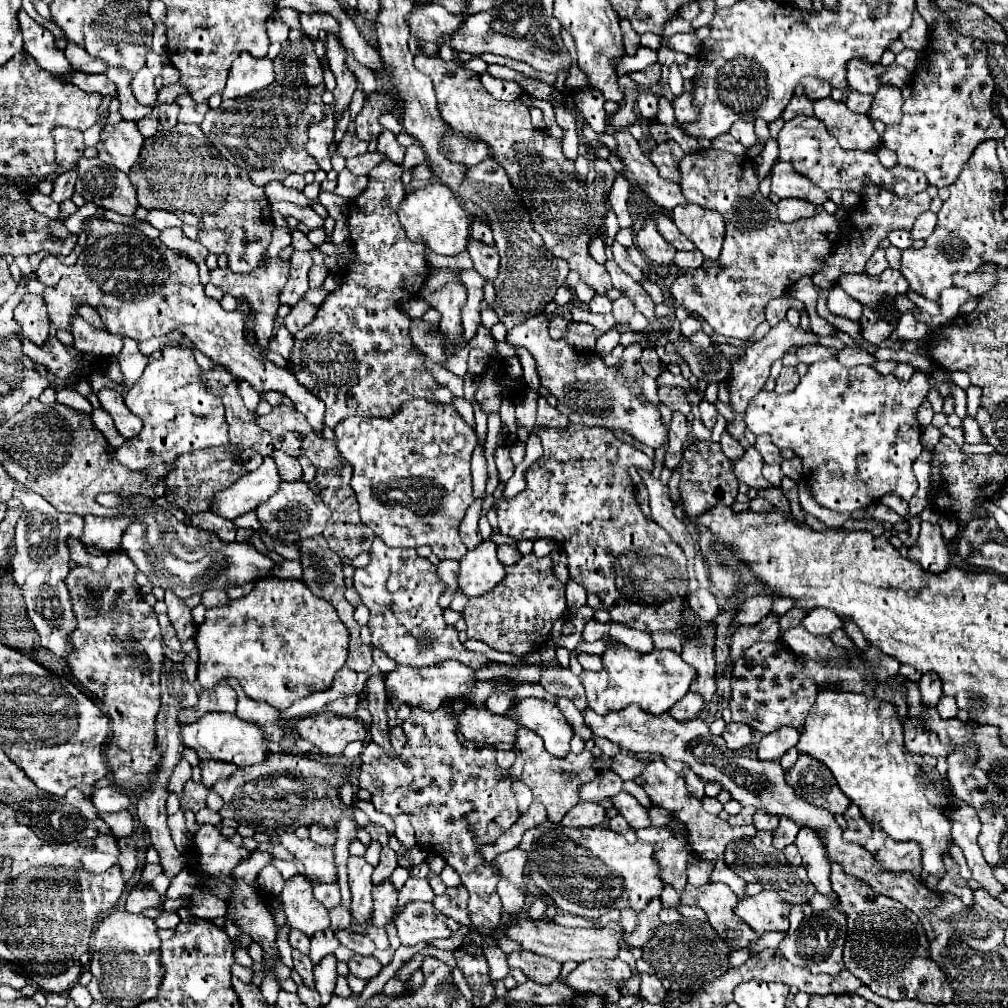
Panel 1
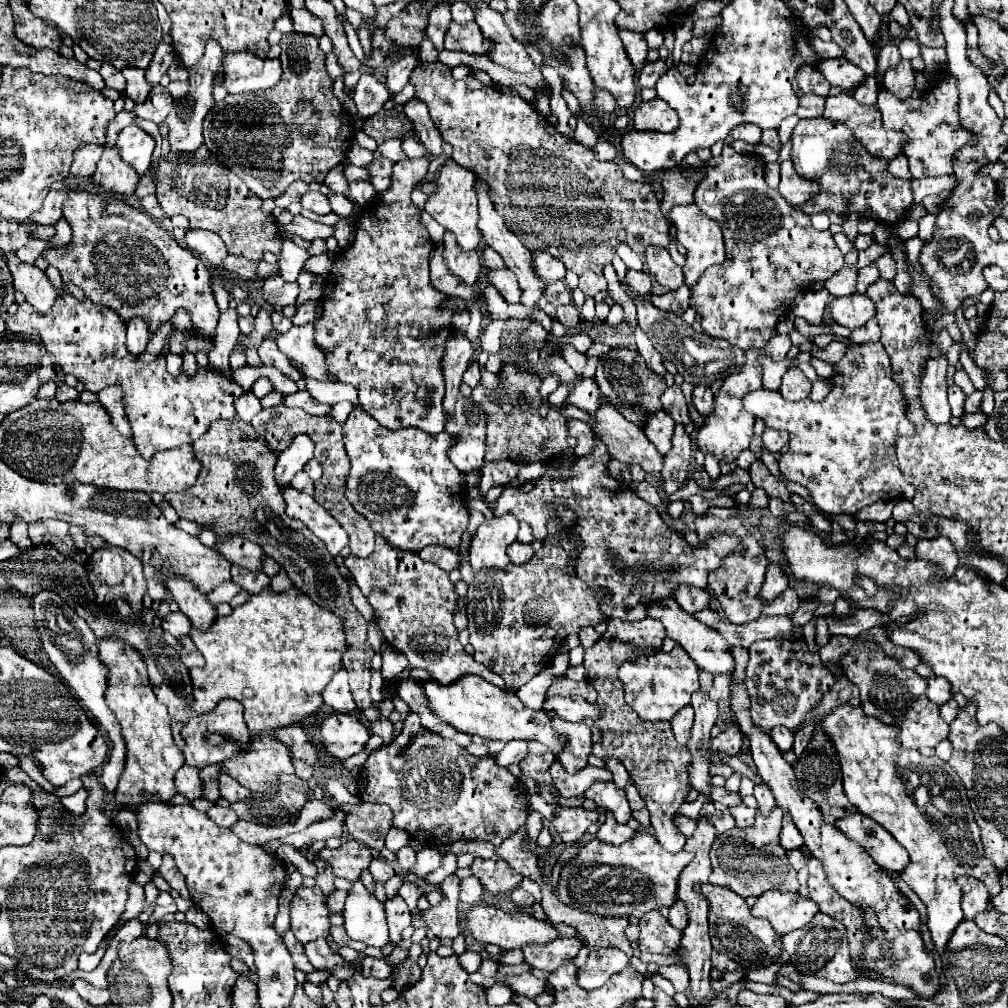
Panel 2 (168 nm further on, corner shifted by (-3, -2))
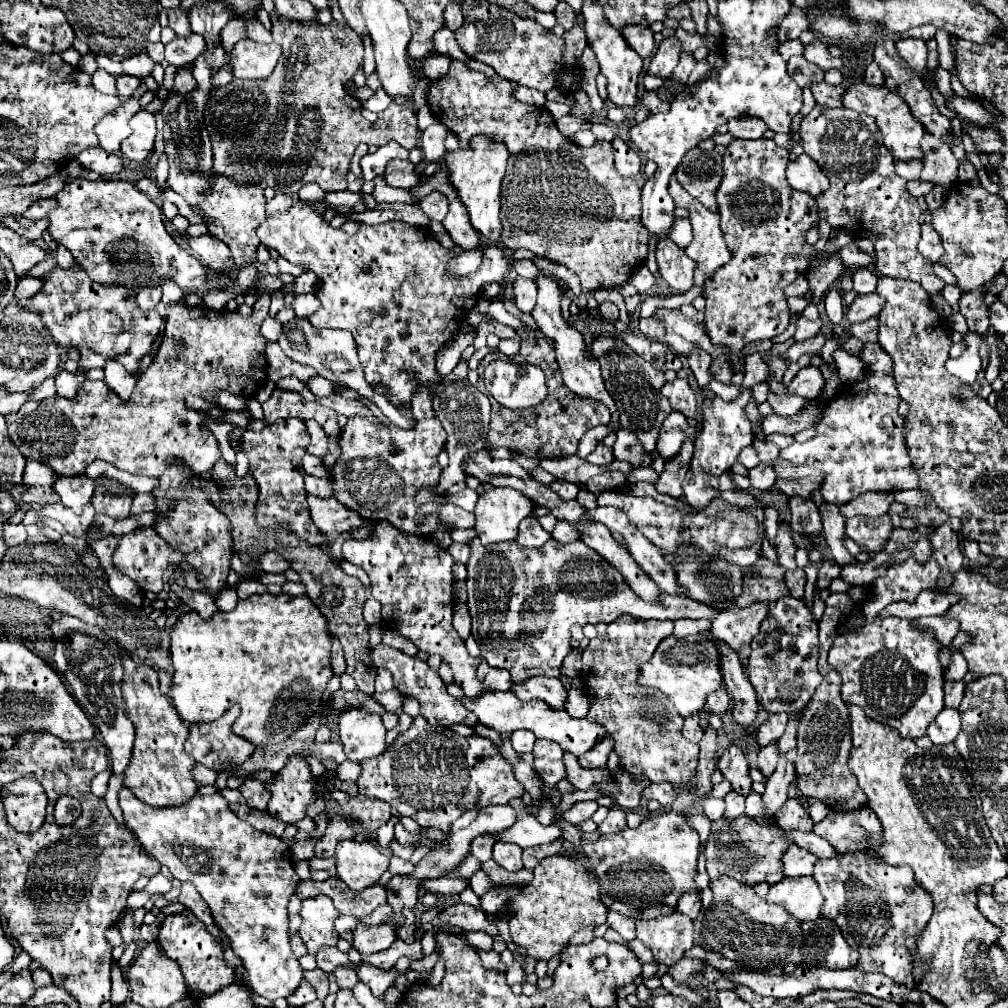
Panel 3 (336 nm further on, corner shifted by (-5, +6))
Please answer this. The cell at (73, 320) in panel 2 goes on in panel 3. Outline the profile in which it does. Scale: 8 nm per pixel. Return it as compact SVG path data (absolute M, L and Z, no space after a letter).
M54 268L48 274L42 276L44 278L44 286L40 288L40 292L34 298L28 300L20 300L20 308L24 312L34 312L42 318L44 326L50 330L53 339L56 340L58 348L64 350L72 350L76 348L80 352L80 366L84 366L84 370L90 368L102 368L104 362L108 360L118 360L124 362L124 368L136 368L136 372L132 372L136 378L140 378L140 360L150 354L150 348L162 332L164 327L164 319L156 312L142 312L136 306L136 292L128 290L128 288L116 288L116 286L100 286L96 282L92 282L88 278L88 274L82 268L74 268L74 270L62 270L62 268Z

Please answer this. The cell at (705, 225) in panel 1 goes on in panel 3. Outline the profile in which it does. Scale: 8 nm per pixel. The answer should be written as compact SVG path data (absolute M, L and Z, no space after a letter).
M676 178L670 180L668 184L668 192L670 196L674 198L674 204L680 206L680 208L686 208L690 212L688 220L692 224L692 232L694 232L694 240L684 248L686 256L690 256L694 262L696 262L696 270L694 270L694 286L702 286L704 280L708 276L712 276L714 270L718 270L722 264L726 264L730 260L730 252L728 252L728 246L724 244L724 236L722 236L722 230L720 230L720 216L718 212L712 212L708 208L704 208L700 202L692 200L692 196L688 196L688 192L678 184Z

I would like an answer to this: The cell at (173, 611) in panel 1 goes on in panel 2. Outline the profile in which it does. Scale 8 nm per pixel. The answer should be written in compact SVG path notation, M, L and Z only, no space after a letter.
M172 578L166 582L170 594L176 598L180 610L190 618L192 626L206 630L214 622L216 606L208 602L206 594L202 594L190 580L186 578Z

